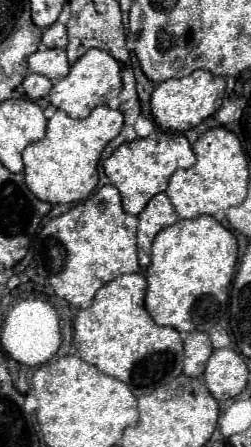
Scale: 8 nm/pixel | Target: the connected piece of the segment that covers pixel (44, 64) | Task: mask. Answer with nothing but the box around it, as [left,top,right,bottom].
[28,48,70,80]

